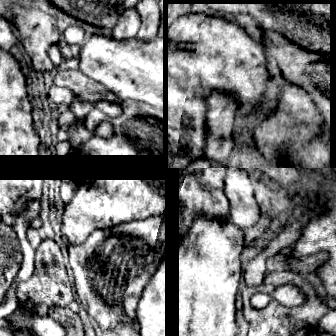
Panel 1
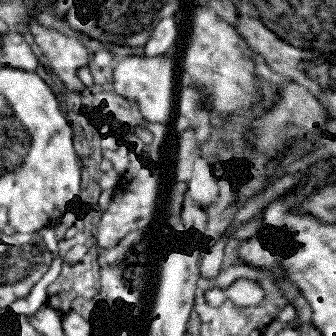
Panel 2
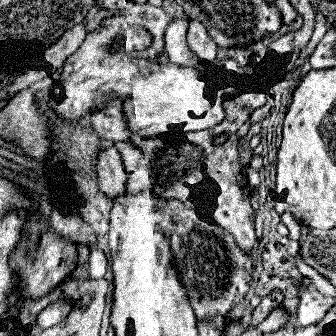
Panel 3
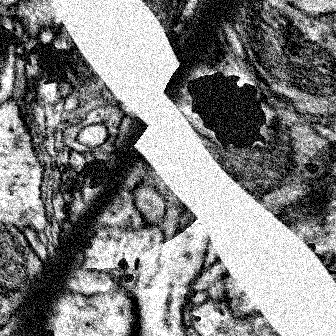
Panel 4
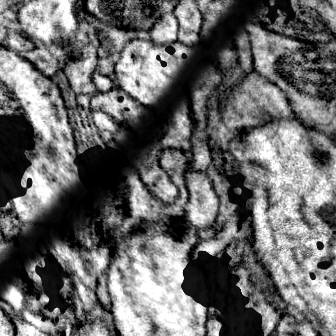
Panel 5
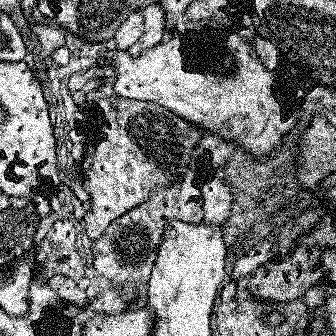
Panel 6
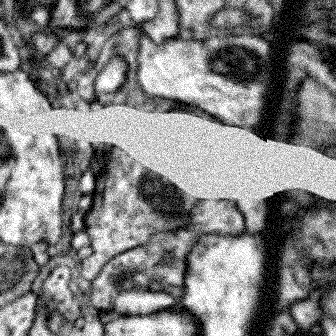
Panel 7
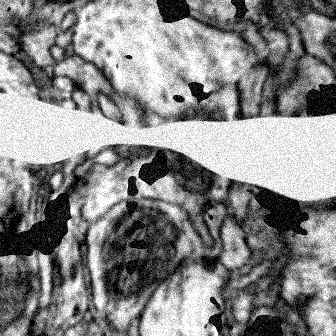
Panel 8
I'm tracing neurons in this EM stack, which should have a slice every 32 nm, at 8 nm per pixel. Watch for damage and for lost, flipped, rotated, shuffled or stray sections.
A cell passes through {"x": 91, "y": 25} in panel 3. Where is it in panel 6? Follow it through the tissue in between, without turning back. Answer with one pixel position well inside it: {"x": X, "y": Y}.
{"x": 177, "y": 0}

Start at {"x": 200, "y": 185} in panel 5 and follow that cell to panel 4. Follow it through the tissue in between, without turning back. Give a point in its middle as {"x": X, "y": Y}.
{"x": 148, "y": 200}

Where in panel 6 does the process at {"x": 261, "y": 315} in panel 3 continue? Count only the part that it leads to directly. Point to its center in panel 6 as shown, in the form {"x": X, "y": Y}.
{"x": 68, "y": 291}

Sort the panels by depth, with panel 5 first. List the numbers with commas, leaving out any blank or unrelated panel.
5, 8, 1, 2, 3, 6, 7, 4

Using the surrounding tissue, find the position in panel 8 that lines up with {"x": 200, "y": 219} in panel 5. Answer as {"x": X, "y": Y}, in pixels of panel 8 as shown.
{"x": 229, "y": 265}

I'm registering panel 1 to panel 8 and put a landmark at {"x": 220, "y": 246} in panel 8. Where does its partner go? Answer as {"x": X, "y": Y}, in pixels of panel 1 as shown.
{"x": 229, "y": 205}

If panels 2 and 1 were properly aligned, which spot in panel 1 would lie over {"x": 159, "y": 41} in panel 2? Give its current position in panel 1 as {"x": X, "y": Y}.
{"x": 124, "y": 30}

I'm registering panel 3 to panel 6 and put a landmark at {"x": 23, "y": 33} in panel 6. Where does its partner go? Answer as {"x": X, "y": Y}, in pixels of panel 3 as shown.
{"x": 313, "y": 44}

